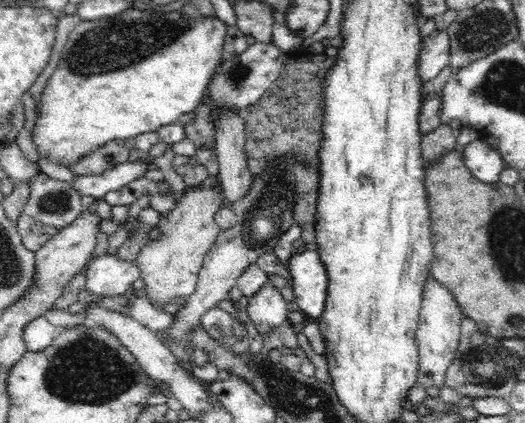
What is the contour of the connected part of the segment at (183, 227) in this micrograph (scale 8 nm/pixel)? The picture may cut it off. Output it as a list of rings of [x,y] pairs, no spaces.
[[[207,176],[199,185],[187,188],[177,199],[176,207],[162,215],[160,240],[148,242],[141,248],[136,262],[144,281],[145,297],[158,310],[167,310],[171,305],[169,299],[187,299],[195,291],[204,257],[222,231],[214,217],[224,203],[219,178]]]

